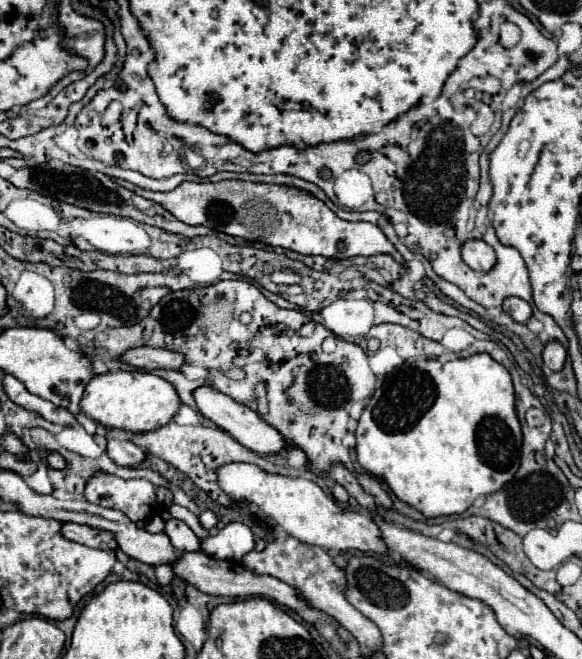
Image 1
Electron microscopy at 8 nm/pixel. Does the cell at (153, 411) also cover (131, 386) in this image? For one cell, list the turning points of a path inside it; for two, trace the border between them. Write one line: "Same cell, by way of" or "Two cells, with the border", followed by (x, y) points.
Same cell, by way of (148, 394)

